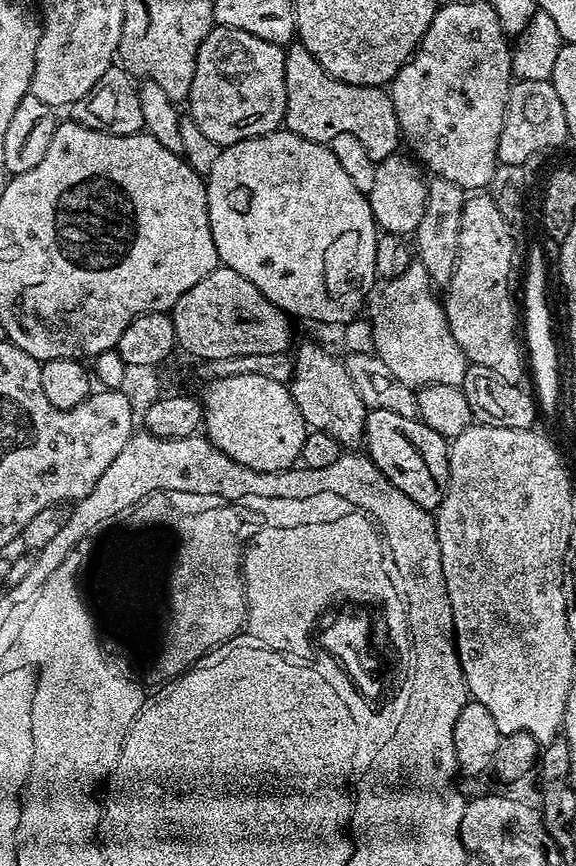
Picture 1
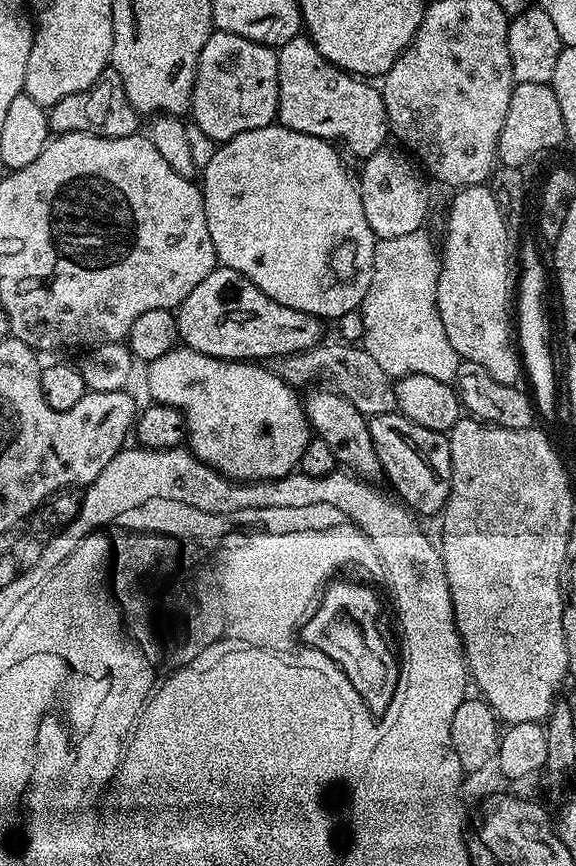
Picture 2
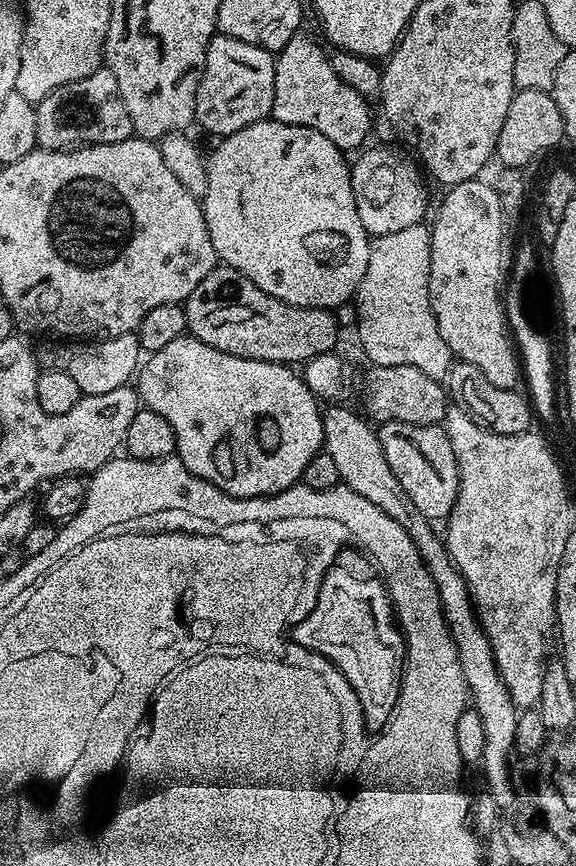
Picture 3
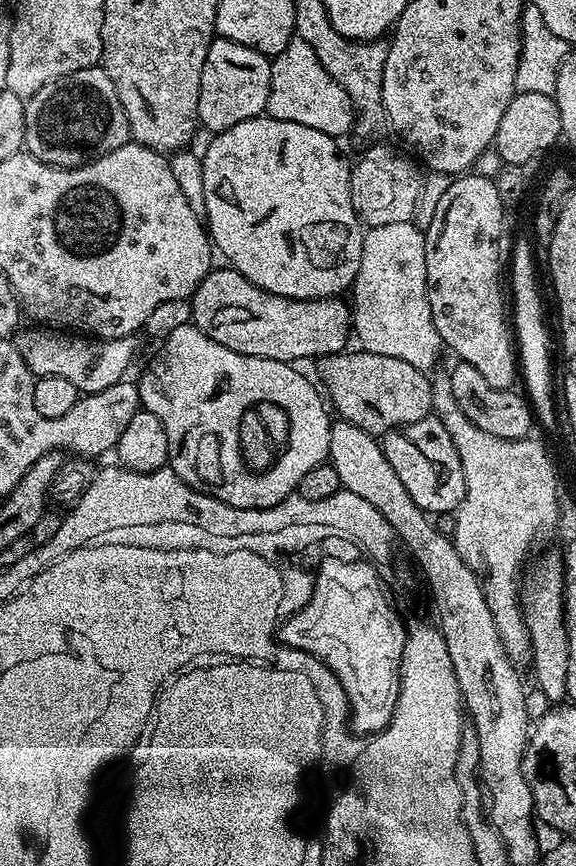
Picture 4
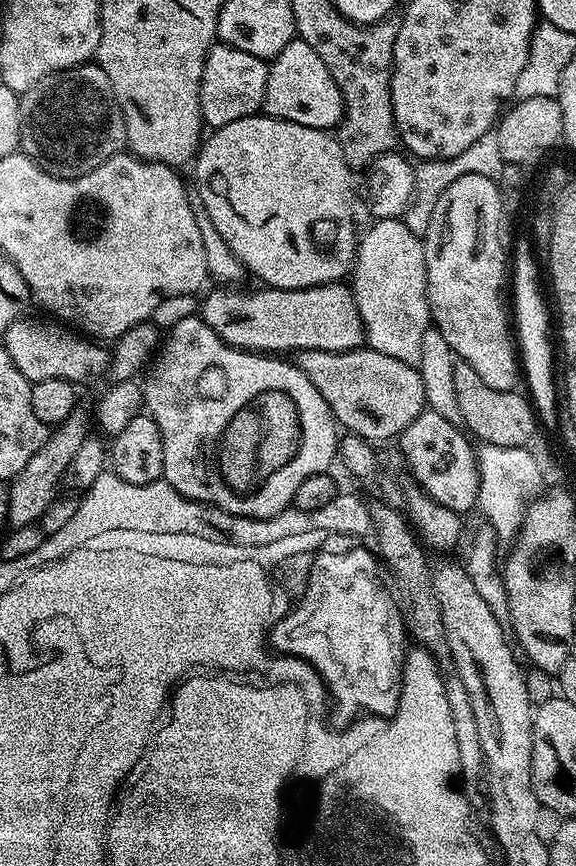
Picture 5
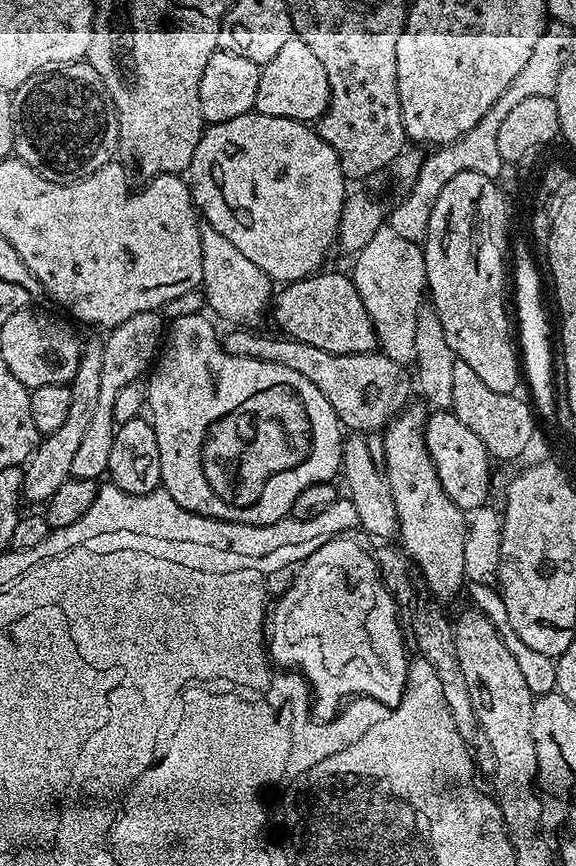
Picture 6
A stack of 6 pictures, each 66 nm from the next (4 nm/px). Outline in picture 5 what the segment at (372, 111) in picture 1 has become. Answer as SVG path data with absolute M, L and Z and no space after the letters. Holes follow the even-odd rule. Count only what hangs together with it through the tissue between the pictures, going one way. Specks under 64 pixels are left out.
M297 38L290 41L268 64L263 111L279 120L298 122L298 126L310 126L311 128L323 128L325 130L335 129L343 120L344 99L338 90L338 82L330 74L326 62L322 62L322 58L318 58L318 54L314 54L314 50L305 40Z

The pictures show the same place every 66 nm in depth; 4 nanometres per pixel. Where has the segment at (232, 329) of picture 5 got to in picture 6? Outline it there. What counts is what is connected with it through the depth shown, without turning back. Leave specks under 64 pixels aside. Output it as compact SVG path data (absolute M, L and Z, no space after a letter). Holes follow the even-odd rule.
M321 270L304 280L293 280L279 289L274 300L276 324L285 337L318 346L331 354L375 353L378 345L375 326L362 304L351 275Z

